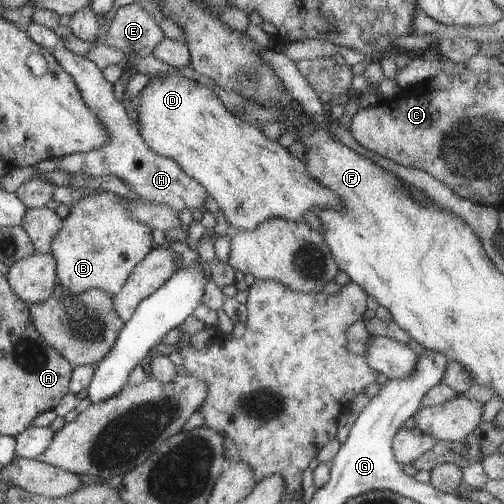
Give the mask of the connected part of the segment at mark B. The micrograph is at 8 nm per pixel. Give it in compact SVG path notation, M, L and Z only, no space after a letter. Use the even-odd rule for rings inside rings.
M91 190L70 207L70 213L51 242L50 253L57 262L57 280L74 295L88 289L100 289L112 296L124 286L133 268L154 248L152 229L132 218L127 202L112 191Z

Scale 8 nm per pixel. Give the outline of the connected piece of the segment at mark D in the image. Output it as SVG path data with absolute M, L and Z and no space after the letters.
M179 73L158 75L148 82L137 98L137 121L141 124L139 130L142 138L155 153L175 160L190 178L200 183L207 194L216 199L231 231L254 230L257 224L272 217L300 222L304 221L304 212L309 210L342 208L341 198L332 189L310 177L303 160L282 148L277 139L272 141L266 138L259 125L243 121L242 117L228 111L214 90L197 79L189 79Z

